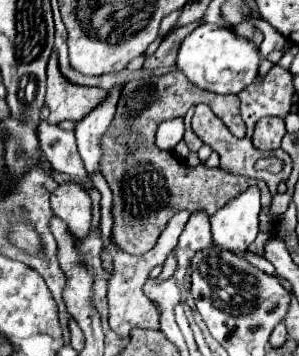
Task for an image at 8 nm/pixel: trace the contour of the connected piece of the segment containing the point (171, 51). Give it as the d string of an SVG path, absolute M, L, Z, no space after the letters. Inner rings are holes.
M193 22L185 28L179 28L177 32L173 32L159 48L153 56L149 56L145 62L143 62L143 70L153 70L153 68L167 68L167 66L175 66L175 58L177 58L177 50L183 42L183 38L195 30L199 26L199 22Z

